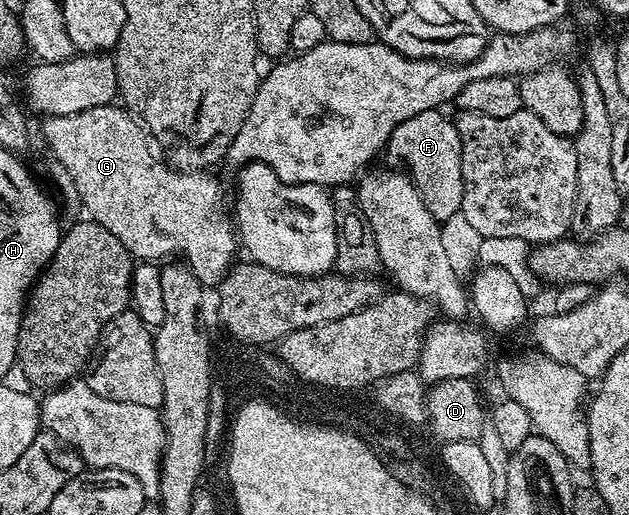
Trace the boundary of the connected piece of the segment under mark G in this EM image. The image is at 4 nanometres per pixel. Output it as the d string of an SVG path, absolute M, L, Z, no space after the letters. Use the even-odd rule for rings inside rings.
M120 105L54 115L45 118L43 123L44 139L52 150L51 154L62 161L66 173L70 173L74 181L75 198L80 199L81 205L92 214L89 215L91 222L102 225L102 229L110 229L110 233L126 245L133 260L164 261L169 257L179 257L205 285L219 284L228 274L237 258L238 235L229 212L228 215L224 212L224 195L220 192L219 181L208 175L212 173L204 169L178 171L161 156L160 160L152 152L153 144L140 120Z

